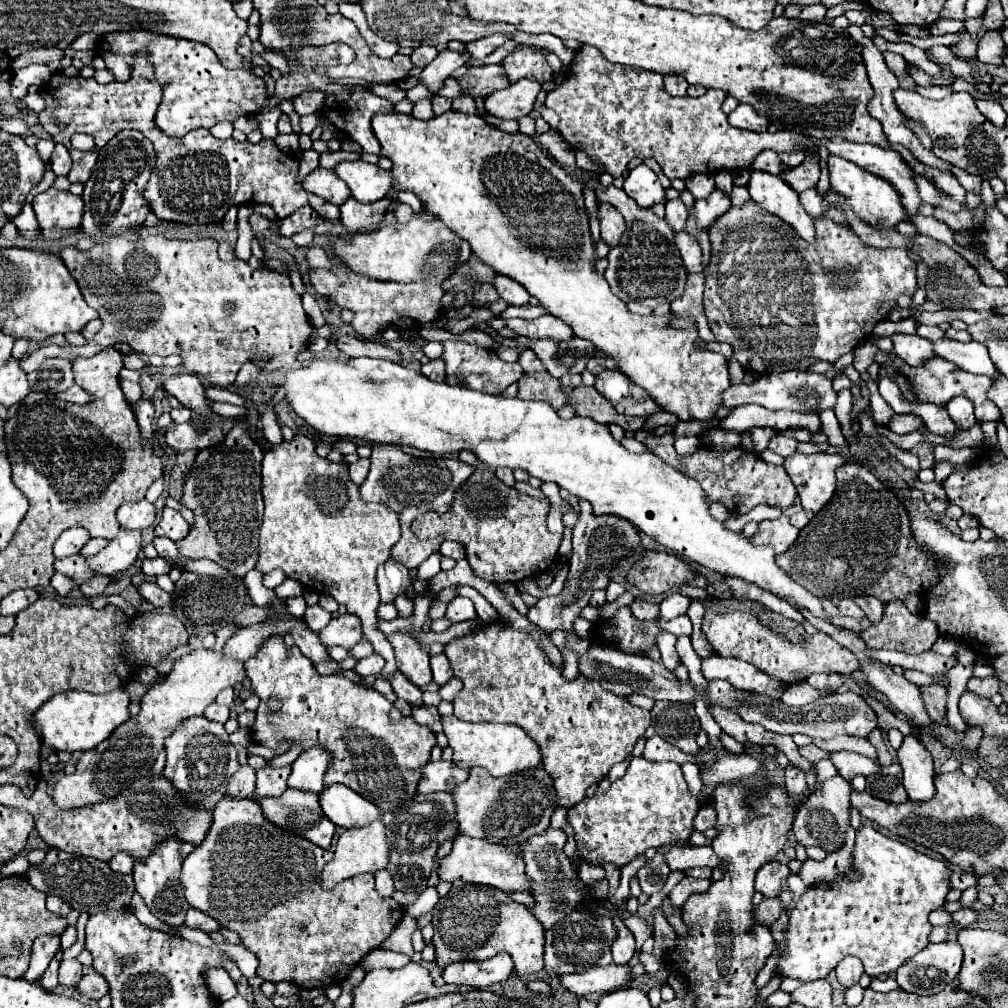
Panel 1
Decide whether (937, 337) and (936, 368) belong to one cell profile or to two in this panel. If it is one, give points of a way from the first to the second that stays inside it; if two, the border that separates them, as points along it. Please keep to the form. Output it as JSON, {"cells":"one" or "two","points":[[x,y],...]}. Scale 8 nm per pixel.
{"cells":"two","points":[[936,356],[955,363],[955,365],[958,365],[965,371],[986,375],[994,380]]}

